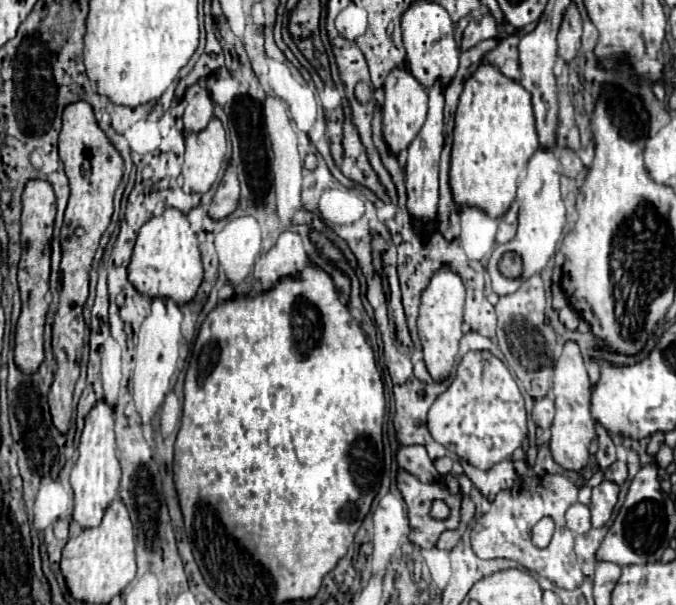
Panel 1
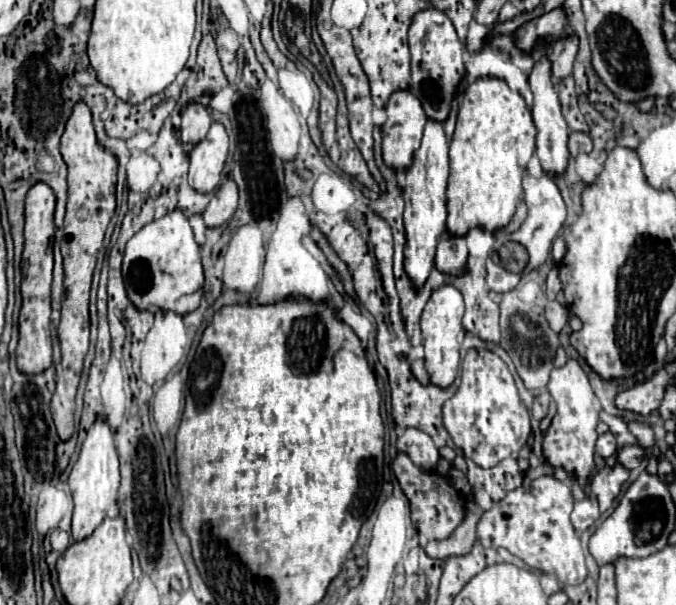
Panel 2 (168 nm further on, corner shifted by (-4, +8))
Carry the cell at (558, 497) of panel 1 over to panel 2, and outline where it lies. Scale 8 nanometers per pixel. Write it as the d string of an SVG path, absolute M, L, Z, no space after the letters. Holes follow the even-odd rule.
M539 477L529 485L509 491L505 499L485 511L477 525L477 537L483 547L505 547L531 569L553 575L563 585L579 585L587 577L587 567L581 541L569 521L571 509L571 489L555 477Z

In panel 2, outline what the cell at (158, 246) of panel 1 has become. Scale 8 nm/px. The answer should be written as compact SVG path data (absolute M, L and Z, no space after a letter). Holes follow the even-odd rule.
M171 211L165 217L147 223L129 239L123 257L123 281L129 301L139 311L159 307L163 311L187 315L199 307L203 297L199 245L195 243L191 225L181 211Z

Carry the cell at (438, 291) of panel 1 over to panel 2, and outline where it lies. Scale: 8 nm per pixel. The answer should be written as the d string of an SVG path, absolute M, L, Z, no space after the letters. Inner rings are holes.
M443 285L433 291L421 315L421 331L423 331L423 347L425 347L425 369L431 377L431 383L437 387L449 387L459 371L459 345L465 335L461 319L463 319L463 297L455 287Z

